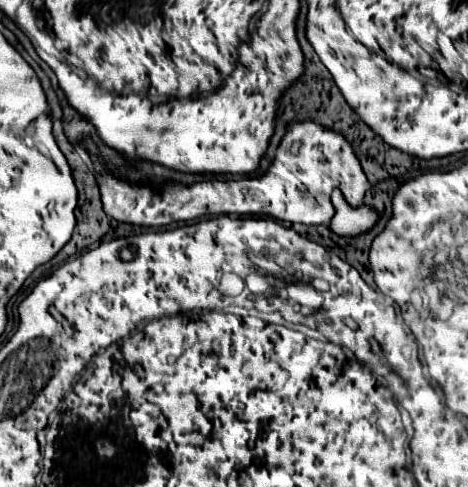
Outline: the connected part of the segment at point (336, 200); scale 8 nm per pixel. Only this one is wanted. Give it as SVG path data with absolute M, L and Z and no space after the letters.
M333 189L331 203L335 207L335 215L329 223L329 229L339 237L357 237L367 231L371 231L379 221L379 211L369 205L349 207L343 199L343 193L339 189Z

